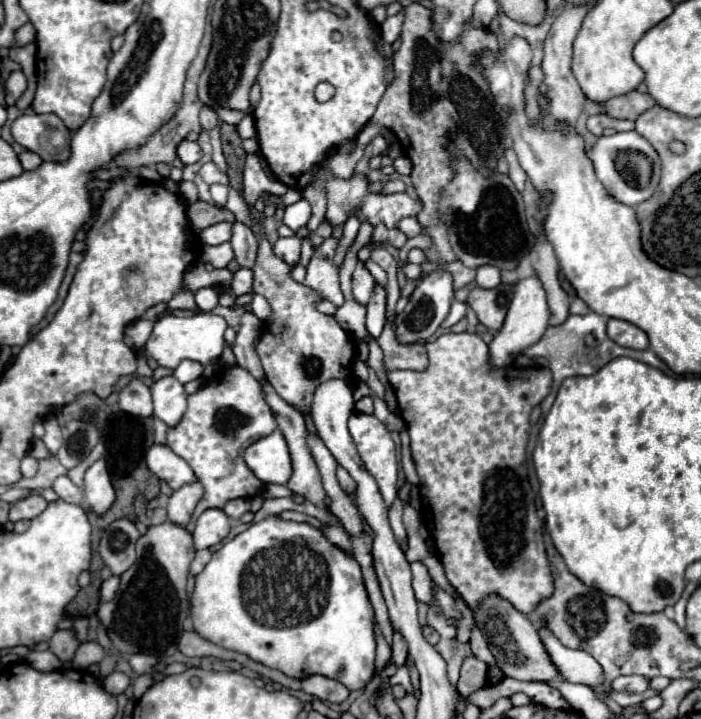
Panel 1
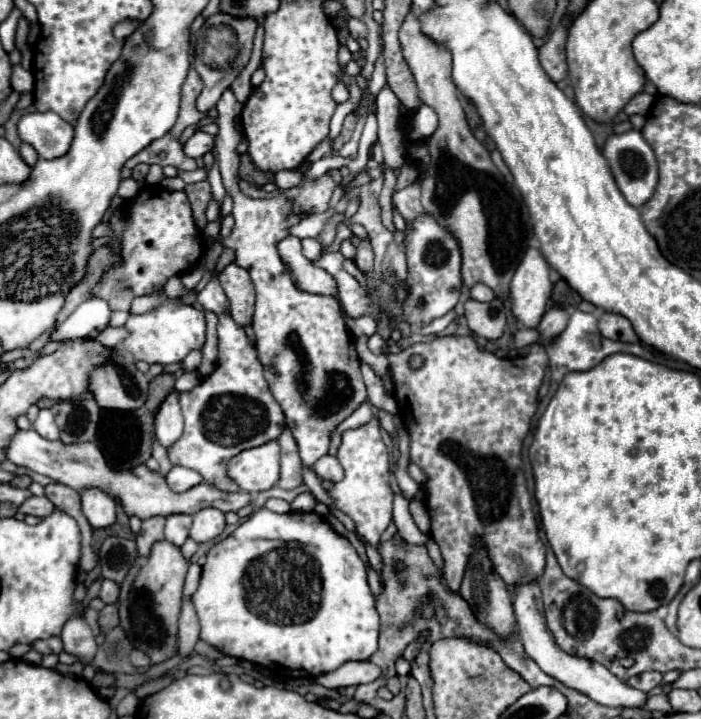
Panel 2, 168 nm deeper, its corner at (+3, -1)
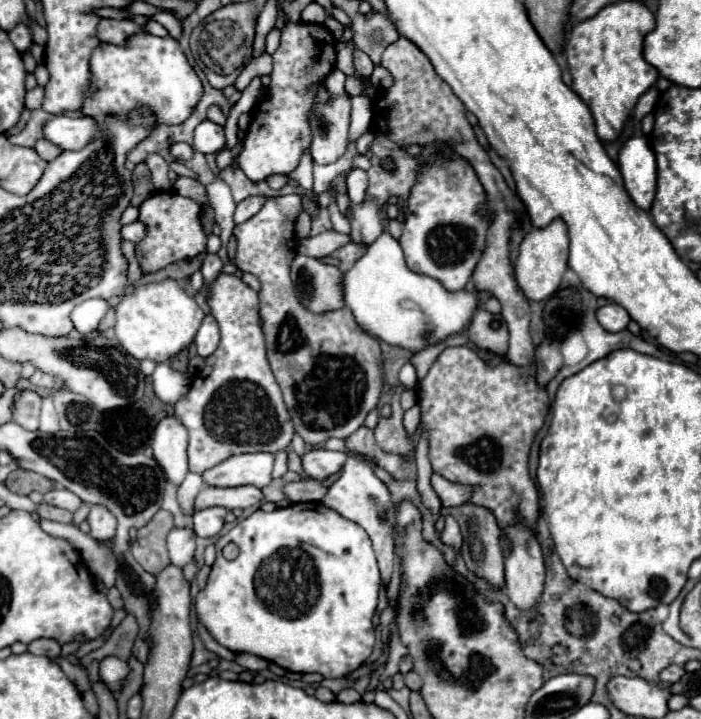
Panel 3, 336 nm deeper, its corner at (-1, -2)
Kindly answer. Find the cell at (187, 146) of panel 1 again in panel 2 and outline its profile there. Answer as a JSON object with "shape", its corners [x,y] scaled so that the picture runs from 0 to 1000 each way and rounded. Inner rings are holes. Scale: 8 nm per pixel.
{"shape":[[[281,181],[267,197],[264,197],[264,214],[272,220],[287,220],[292,211],[304,206],[307,192],[290,181]]]}

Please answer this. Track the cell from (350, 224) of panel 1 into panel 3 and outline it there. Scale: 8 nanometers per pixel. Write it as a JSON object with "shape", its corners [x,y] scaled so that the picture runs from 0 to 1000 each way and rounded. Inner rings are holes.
{"shape":[[[504,235],[495,243],[495,271],[504,285],[512,285],[524,274],[524,260],[526,260],[526,246],[524,238],[518,235]]]}

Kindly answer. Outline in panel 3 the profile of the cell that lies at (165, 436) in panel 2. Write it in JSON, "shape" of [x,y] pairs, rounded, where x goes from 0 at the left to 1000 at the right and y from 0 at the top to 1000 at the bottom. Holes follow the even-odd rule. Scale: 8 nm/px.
{"shape":[[[241,577],[224,588],[218,605],[218,633],[238,666],[255,675],[267,661],[267,597],[252,586],[250,577]]]}

